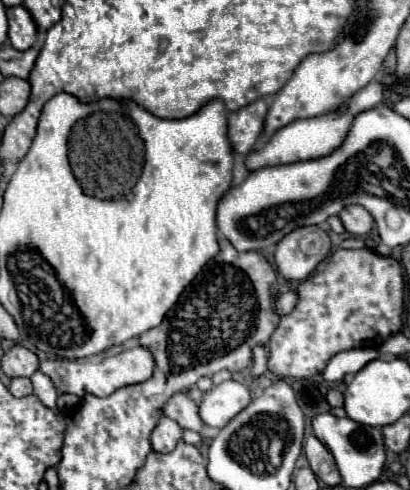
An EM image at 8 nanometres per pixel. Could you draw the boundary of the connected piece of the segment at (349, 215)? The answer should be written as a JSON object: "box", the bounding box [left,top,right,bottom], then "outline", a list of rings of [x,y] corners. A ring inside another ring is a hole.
{"box":[339,204,373,236],"outline":[[[351,204],[351,206],[343,208],[339,212],[339,218],[341,218],[345,230],[349,234],[353,234],[353,236],[365,236],[373,228],[373,216],[365,208],[361,208],[357,204]]]}

